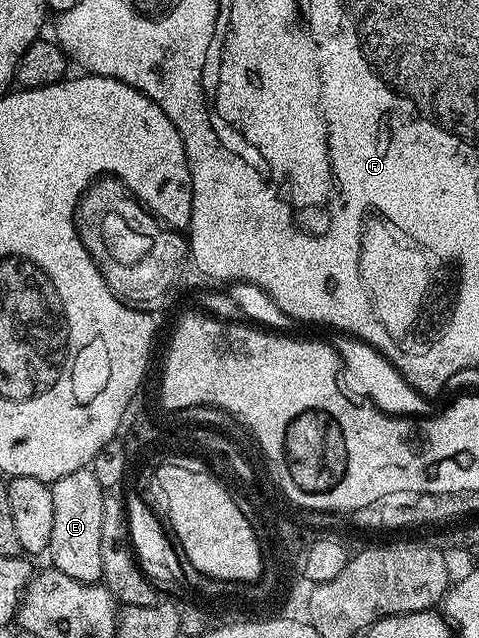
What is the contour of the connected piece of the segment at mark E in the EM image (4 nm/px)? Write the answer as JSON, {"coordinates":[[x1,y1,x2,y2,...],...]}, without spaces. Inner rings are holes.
{"coordinates":[[90,468,69,472,69,476,61,476,50,483,53,492,53,536,49,558,52,558,54,569,65,572,65,576,73,576,78,582,98,583,103,577,101,572,101,516,105,492,101,484,97,484,97,476,93,476]]}

